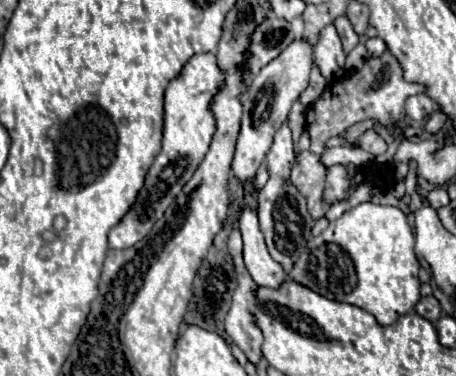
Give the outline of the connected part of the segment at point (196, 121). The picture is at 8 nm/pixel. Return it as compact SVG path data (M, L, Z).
M204 52L204 54L194 54L184 64L180 74L168 84L166 102L164 102L162 152L156 156L154 164L150 166L144 188L140 190L130 212L122 218L118 226L110 230L110 236L108 236L110 248L122 250L142 240L150 232L152 224L166 212L176 192L180 192L182 186L192 178L198 164L206 156L212 136L216 132L216 120L210 106L214 96L222 88L224 80L226 80L226 74L220 70L216 56L212 52Z

